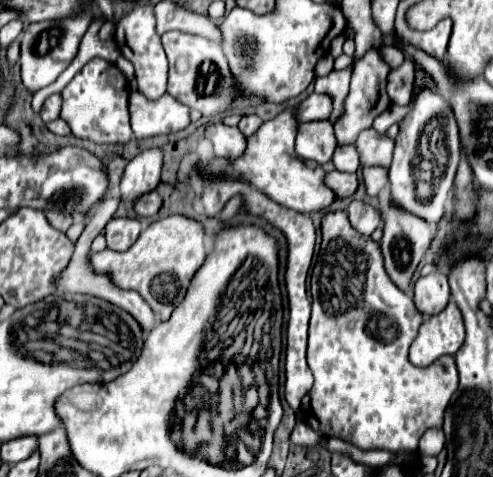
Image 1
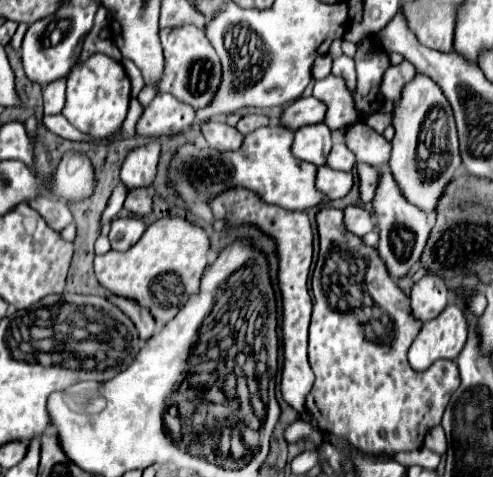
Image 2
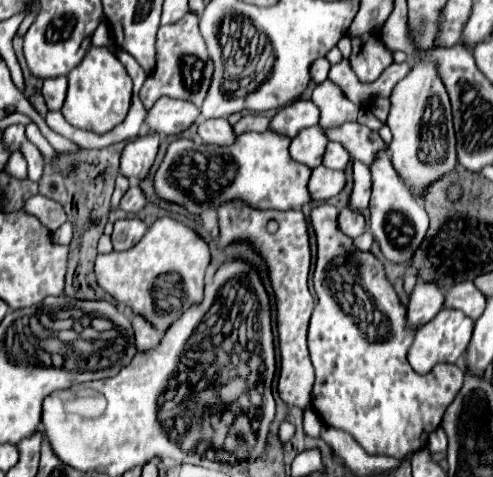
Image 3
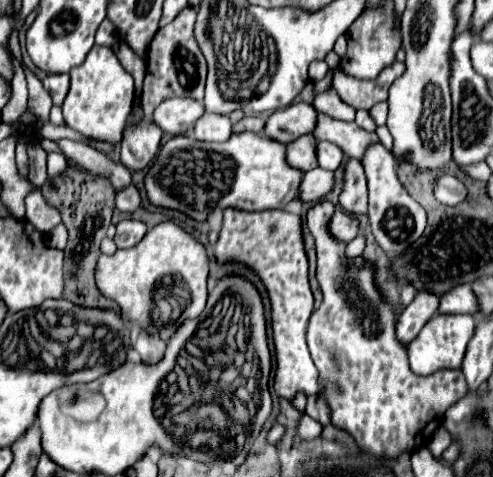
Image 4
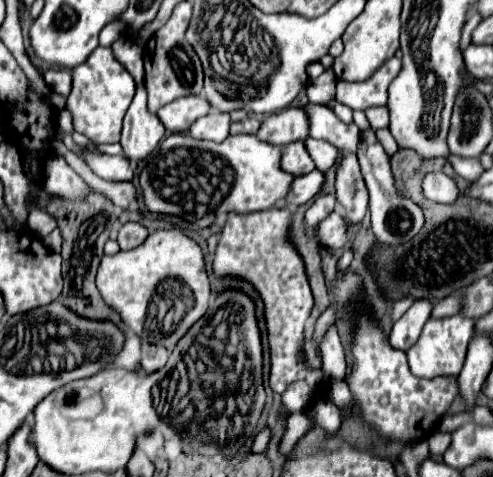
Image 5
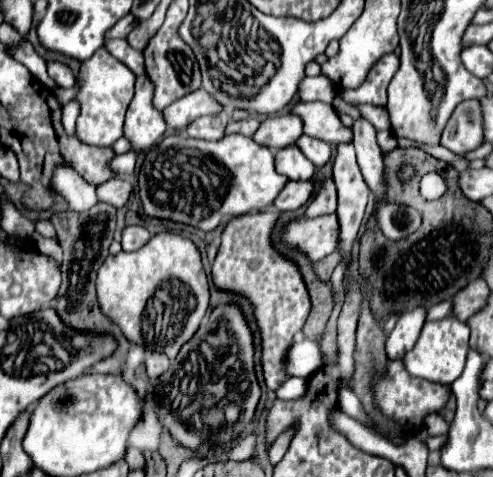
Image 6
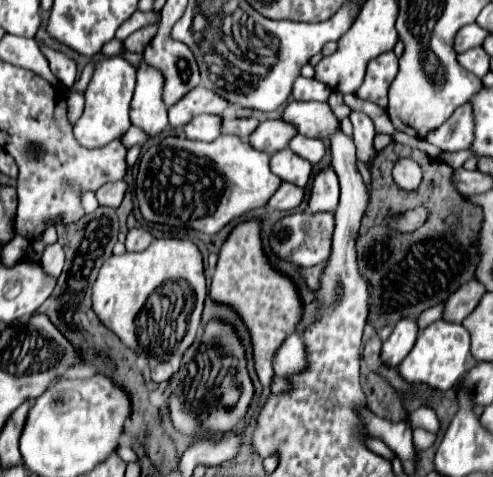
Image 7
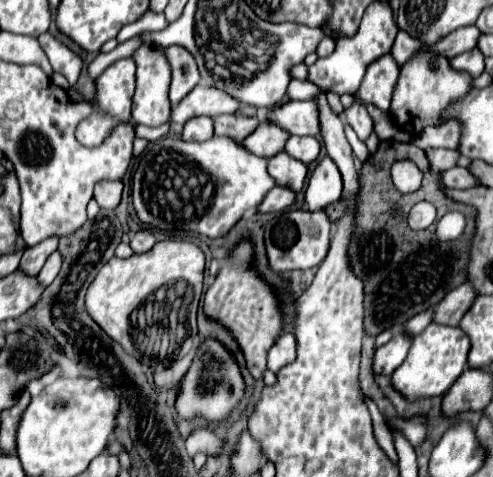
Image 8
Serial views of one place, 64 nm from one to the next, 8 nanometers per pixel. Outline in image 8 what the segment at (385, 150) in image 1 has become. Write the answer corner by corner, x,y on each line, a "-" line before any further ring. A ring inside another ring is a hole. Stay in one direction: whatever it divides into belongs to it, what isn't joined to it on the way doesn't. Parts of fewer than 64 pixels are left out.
290,100
282,106
274,106
266,120
296,136
318,136
318,130
320,130
318,110
312,100
308,102

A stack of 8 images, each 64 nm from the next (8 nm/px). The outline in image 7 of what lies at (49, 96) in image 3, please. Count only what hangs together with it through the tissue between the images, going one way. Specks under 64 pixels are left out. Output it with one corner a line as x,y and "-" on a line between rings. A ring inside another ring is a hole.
40,42
40,48
42,48
46,60
50,62
50,68
52,68
54,76
56,76
64,86
70,88
70,86
74,84
74,80
76,80
76,62
74,62
72,58
68,58
64,52
54,50
54,48
50,48
50,46
46,46
46,44
42,44
42,42

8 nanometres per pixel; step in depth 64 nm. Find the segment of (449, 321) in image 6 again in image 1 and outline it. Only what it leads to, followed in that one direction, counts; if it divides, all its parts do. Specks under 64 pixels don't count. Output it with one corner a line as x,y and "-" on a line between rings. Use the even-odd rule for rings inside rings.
454,300
436,316
430,316
420,326
416,340
410,346
410,362
414,366
430,366
440,356
454,356
464,344
464,322

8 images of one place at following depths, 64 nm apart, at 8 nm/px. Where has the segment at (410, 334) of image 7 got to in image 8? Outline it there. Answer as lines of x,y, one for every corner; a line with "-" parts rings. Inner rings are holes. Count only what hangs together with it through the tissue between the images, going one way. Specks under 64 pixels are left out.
408,334
394,336
388,344
380,346
372,358
372,374
390,376
406,358
412,338

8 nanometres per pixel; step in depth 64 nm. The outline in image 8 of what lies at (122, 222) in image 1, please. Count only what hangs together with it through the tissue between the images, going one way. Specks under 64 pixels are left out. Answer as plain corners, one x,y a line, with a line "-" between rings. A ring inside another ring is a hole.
140,230
140,232
136,232
136,236
134,236
132,242
130,242
130,246
132,246
132,250
134,250
136,254
148,252
154,244
156,244
156,238
154,238
152,232
148,232
148,230

